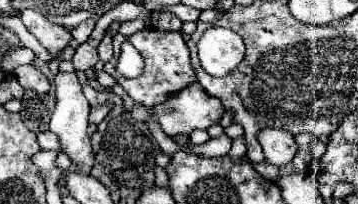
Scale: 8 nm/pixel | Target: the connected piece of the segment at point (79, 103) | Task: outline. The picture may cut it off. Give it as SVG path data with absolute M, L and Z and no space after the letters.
M58 73L54 77L54 93L56 93L56 109L50 119L50 131L58 137L60 141L60 151L70 157L72 163L78 165L78 173L90 175L94 167L94 153L90 147L90 137L88 137L88 111L90 105L82 93L82 85L76 77L76 73Z

